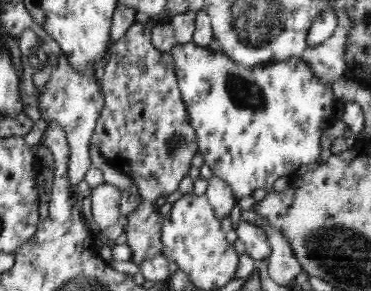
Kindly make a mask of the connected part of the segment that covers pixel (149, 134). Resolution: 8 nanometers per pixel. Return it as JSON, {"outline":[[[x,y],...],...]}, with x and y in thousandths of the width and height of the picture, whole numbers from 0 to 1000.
{"outline":[[[402,82],[353,86],[299,165],[299,192],[275,268],[280,368],[267,388],[243,495],[253,495],[286,543],[286,560],[332,601],[358,615],[380,667],[380,701],[345,735],[342,842],[353,849],[353,904],[377,914],[391,893],[437,876],[439,753],[429,708],[412,701],[431,674],[453,674],[480,653],[488,625],[507,608],[515,546],[531,529],[531,450],[509,416],[509,381],[488,344],[488,313],[458,182],[429,179],[410,151],[410,100]]]}

